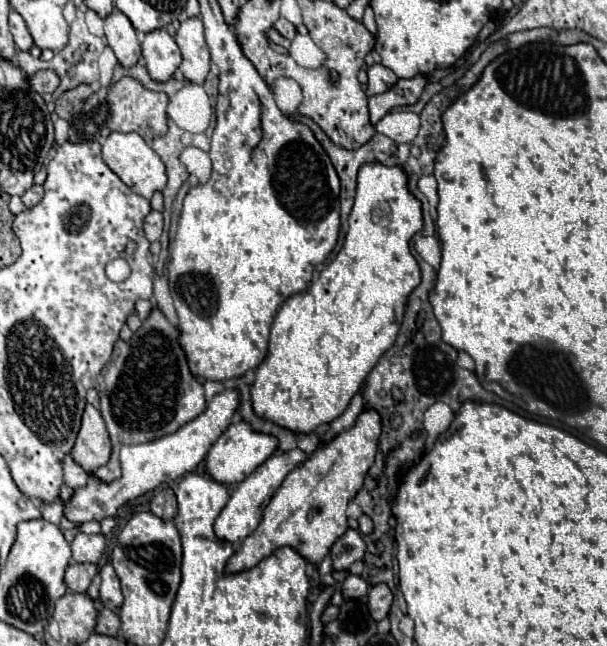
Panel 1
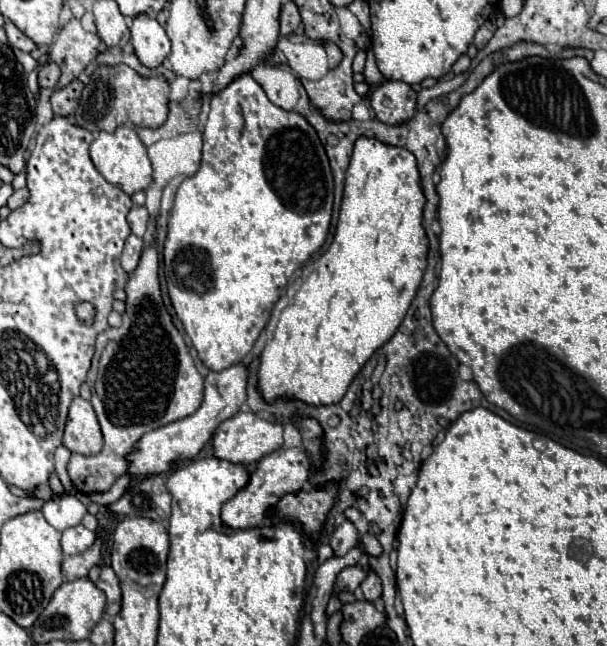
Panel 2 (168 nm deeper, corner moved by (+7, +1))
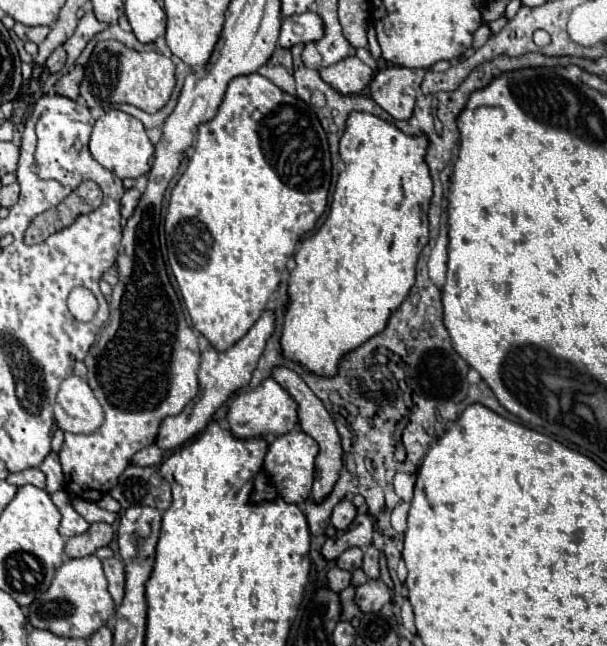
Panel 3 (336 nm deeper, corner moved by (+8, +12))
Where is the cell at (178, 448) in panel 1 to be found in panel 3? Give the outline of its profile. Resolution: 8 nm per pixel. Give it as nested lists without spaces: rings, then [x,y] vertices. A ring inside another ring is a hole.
[[[266,310],[262,312],[262,316],[256,320],[256,324],[246,332],[246,336],[242,336],[234,346],[230,346],[228,350],[220,352],[214,350],[212,346],[208,350],[202,352],[202,362],[200,362],[200,370],[198,370],[198,382],[200,382],[200,392],[198,396],[182,410],[182,414],[178,416],[168,416],[158,432],[156,444],[162,450],[174,450],[180,448],[186,440],[192,440],[198,432],[202,432],[206,428],[206,424],[210,422],[210,418],[214,416],[214,412],[228,400],[228,396],[232,392],[236,392],[238,388],[244,388],[250,382],[252,370],[256,368],[256,362],[266,346],[266,340],[270,338],[270,334],[274,332],[274,312]]]

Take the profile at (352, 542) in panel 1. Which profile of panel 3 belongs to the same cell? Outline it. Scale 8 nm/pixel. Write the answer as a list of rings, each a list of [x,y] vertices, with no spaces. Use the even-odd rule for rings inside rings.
[[[344,498],[344,500],[340,500],[340,502],[336,504],[336,508],[332,510],[332,526],[334,526],[336,530],[344,530],[344,528],[350,526],[350,522],[354,520],[356,514],[358,514],[358,510],[354,508],[354,504]]]

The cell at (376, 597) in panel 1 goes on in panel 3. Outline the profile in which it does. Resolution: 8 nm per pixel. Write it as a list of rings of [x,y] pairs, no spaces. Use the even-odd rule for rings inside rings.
[[[368,546],[366,548],[362,570],[366,572],[368,578],[378,578],[380,576],[380,572],[378,572],[378,556],[380,556],[380,550],[378,548],[374,548],[374,546]]]

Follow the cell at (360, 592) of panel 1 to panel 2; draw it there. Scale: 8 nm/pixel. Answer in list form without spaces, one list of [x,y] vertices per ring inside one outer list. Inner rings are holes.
[[[359,565],[347,567],[347,569],[343,569],[343,571],[337,575],[337,587],[343,589],[343,591],[353,593],[353,591],[361,585],[361,581],[363,581],[365,577],[367,577],[367,573],[365,573]]]

